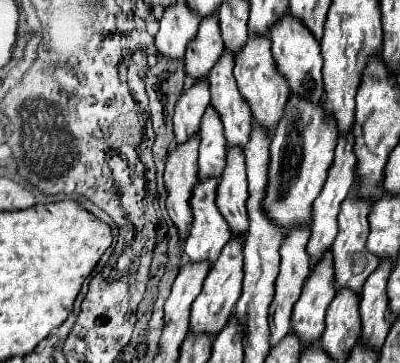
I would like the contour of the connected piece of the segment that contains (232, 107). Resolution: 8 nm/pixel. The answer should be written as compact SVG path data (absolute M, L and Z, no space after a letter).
M227 50L219 60L219 66L211 70L209 86L213 84L211 106L217 110L223 128L227 148L243 148L249 142L251 134L251 114L247 106L243 106L243 98L239 98L239 90L233 78L233 62L227 58Z

